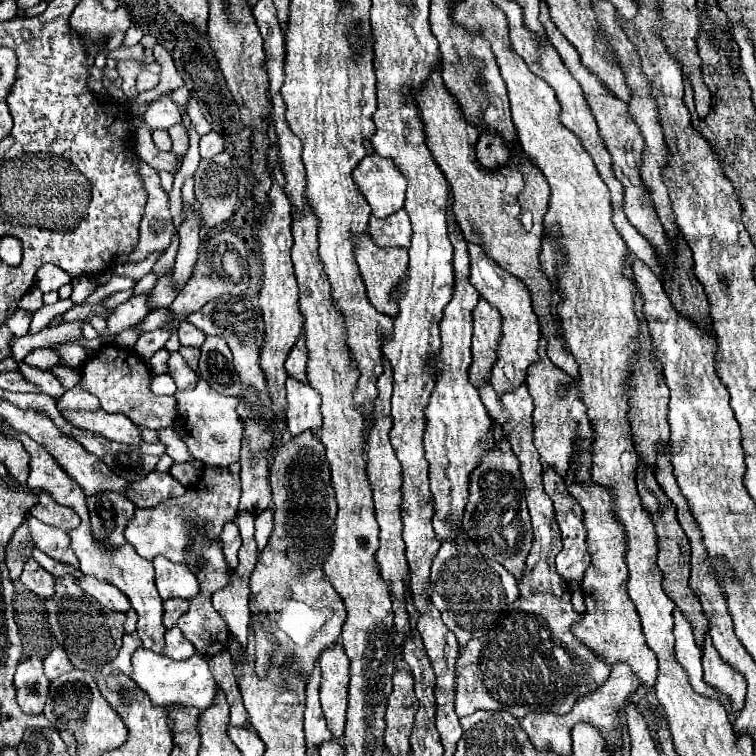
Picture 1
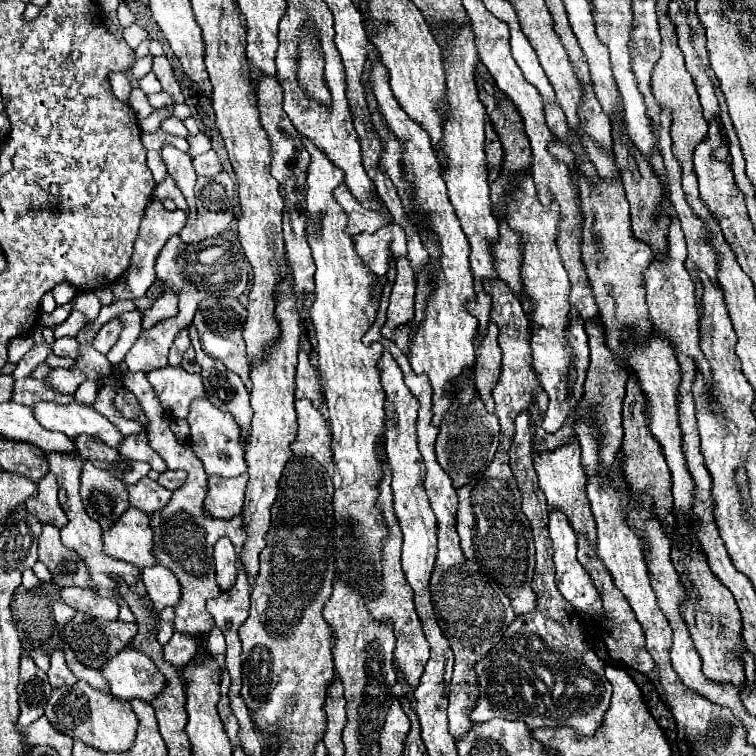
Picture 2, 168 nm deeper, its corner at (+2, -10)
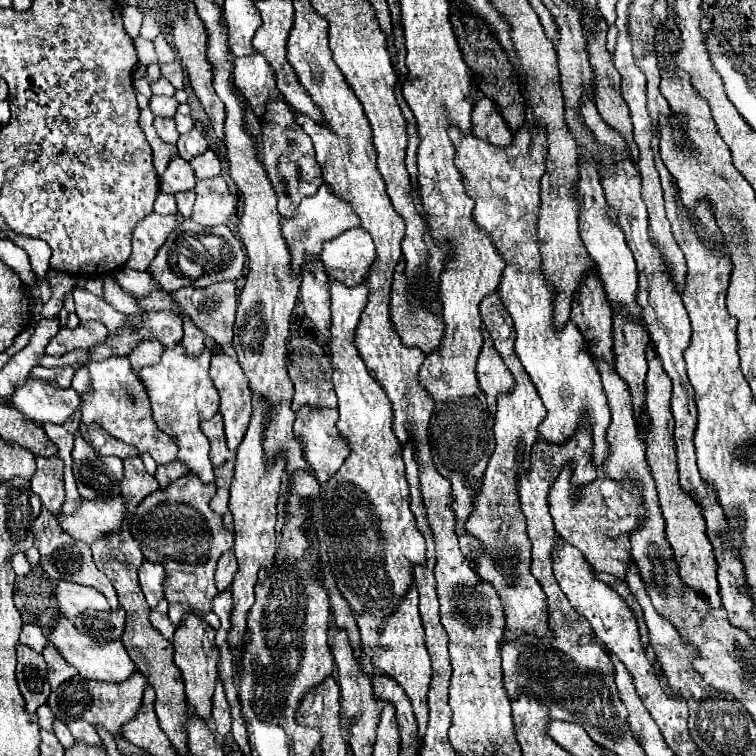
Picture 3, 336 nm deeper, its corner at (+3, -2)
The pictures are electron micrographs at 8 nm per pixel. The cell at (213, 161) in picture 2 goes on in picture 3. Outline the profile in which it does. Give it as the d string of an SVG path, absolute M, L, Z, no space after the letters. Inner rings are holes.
M206 150L204 154L196 156L190 160L190 166L194 168L194 176L198 180L204 180L204 178L214 178L220 174L220 160L218 156L214 154L214 150Z

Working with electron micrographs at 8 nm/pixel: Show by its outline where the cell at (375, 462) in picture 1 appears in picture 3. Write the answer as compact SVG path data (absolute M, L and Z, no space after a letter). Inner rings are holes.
M412 586L408 590L408 596L400 602L398 610L388 618L388 620L376 620L370 616L358 616L358 628L362 634L362 648L364 654L372 658L374 666L384 672L388 678L396 680L406 696L410 698L414 706L414 716L418 722L418 740L420 746L424 742L426 726L428 726L428 704L426 704L426 694L428 694L428 684L430 684L430 656L424 648L424 630L418 614L418 592Z

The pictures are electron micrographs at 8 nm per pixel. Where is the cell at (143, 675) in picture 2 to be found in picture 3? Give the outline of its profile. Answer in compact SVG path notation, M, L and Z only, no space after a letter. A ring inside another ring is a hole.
M58 616L56 622L50 626L48 640L58 648L58 652L66 658L66 662L72 664L80 672L80 676L84 676L84 678L104 680L104 682L120 682L120 680L126 680L136 670L136 666L132 664L132 660L130 660L130 656L122 644L122 640L110 640L110 642L86 640L74 628L74 624L64 616Z

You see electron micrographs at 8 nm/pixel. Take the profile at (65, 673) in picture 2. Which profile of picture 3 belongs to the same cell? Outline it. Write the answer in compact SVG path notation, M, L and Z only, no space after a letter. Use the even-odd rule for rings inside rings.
M48 644L44 650L42 650L42 656L48 664L48 680L50 680L50 686L52 690L56 690L64 680L76 676L76 668L72 668L62 656L60 652L56 652L56 648L52 648L52 644Z

